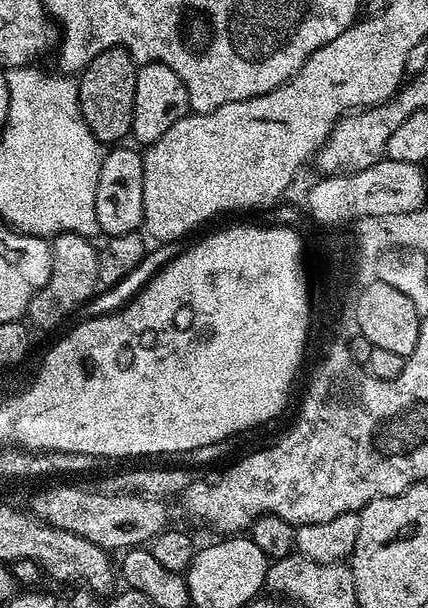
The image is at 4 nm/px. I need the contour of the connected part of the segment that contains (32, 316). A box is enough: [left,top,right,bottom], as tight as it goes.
[27,232,98,329]

